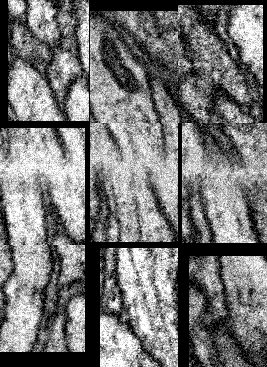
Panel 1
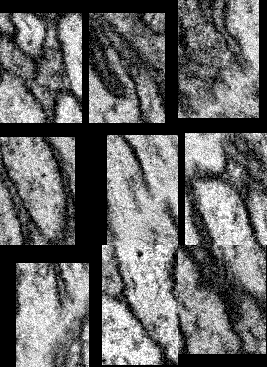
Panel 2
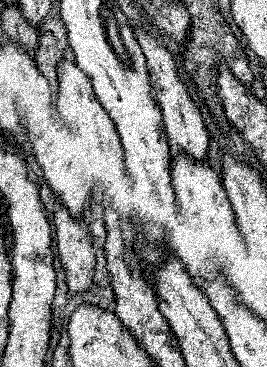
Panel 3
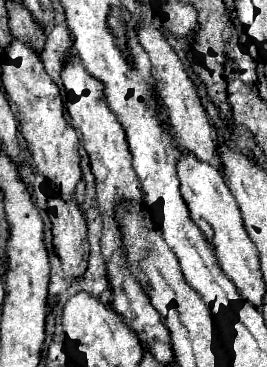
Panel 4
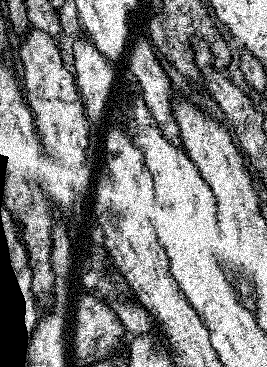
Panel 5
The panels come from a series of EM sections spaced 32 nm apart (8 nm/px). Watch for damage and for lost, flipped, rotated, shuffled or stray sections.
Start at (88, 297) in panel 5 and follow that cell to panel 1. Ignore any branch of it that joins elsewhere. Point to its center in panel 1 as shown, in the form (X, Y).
(113, 358)

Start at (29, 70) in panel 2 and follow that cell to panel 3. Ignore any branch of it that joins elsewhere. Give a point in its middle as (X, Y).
(16, 27)

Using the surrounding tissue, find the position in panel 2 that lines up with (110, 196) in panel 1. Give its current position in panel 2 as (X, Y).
(115, 218)

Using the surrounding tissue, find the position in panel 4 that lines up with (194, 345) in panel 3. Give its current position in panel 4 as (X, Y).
(187, 338)

